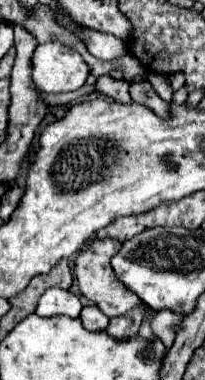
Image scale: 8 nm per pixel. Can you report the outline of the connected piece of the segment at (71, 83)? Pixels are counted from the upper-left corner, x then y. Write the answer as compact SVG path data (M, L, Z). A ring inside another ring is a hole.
M58 41L40 43L32 55L32 81L42 93L76 91L88 77L82 55Z

